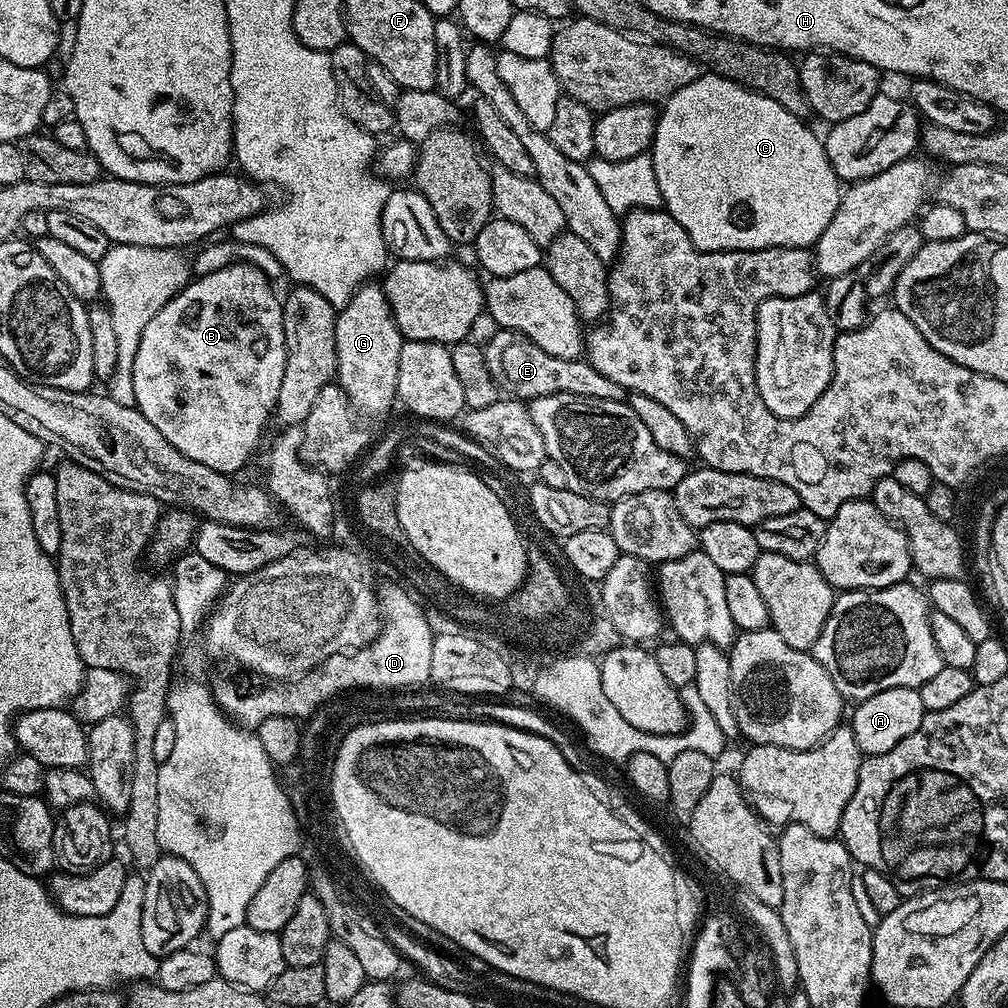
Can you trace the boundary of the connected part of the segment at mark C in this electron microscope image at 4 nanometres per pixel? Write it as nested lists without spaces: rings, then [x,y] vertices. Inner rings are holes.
[[[701,74],[690,86],[682,86],[667,100],[663,101],[656,122],[656,136],[652,140],[650,155],[654,166],[654,178],[658,178],[658,190],[664,199],[663,207],[686,230],[690,242],[702,252],[741,252],[742,250],[762,250],[763,248],[807,248],[811,249],[816,240],[830,226],[830,218],[840,205],[842,182],[834,174],[830,162],[826,158],[824,141],[815,136],[804,125],[801,117],[790,114],[774,98],[766,98],[761,92],[753,92],[751,88],[743,88],[725,76]]]

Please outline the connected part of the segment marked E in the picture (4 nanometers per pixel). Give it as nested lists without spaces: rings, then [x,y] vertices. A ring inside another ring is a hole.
[[[500,328],[488,341],[483,341],[482,347],[486,370],[490,370],[501,393],[521,402],[527,402],[539,396],[549,396],[555,392],[599,400],[625,399],[624,388],[618,386],[618,382],[610,382],[606,374],[598,374],[598,370],[594,370],[594,366],[589,364],[587,359],[554,358],[554,354],[546,354],[542,346],[530,342],[530,338],[526,338],[520,332]]]

